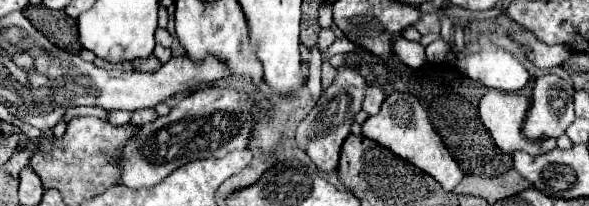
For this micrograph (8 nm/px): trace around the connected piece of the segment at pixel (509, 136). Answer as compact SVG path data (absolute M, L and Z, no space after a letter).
M489 90L481 102L479 102L479 116L485 124L485 128L491 132L495 144L503 150L503 152L515 152L515 150L525 150L529 154L543 154L555 148L555 140L553 138L545 138L545 140L527 140L521 132L523 128L523 120L525 114L529 110L529 100L521 94L505 94L505 92L497 92L497 90Z

